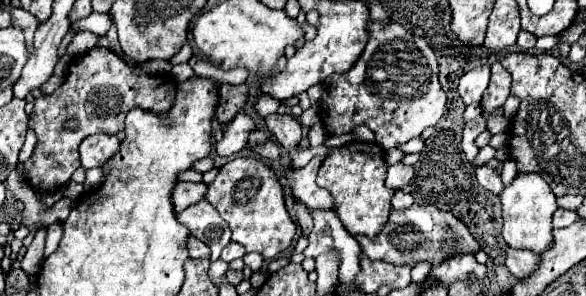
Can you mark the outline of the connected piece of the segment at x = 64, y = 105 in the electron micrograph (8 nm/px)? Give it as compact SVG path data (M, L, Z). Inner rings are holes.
M94 47L84 55L78 55L70 61L64 83L52 93L38 97L34 101L34 111L28 119L28 127L36 133L38 143L34 147L32 157L24 163L24 177L32 185L34 191L54 191L64 187L72 173L80 167L78 159L78 145L84 137L94 133L108 133L116 135L124 129L124 117L132 107L142 107L150 111L164 113L176 95L176 85L156 77L148 75L138 67L126 65L114 51L106 47ZM104 95L116 95L120 101L118 107L108 107L108 103L102 103L100 99ZM64 119L80 119L80 129L64 133L62 123Z

